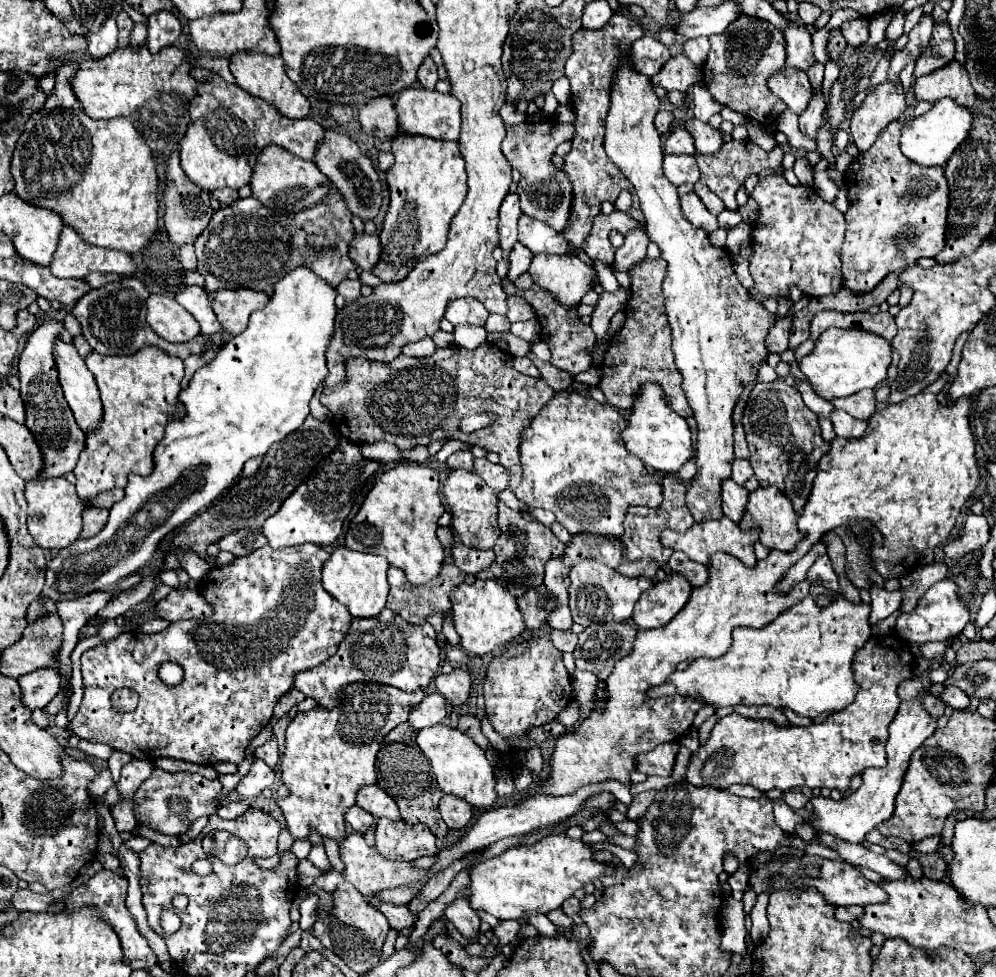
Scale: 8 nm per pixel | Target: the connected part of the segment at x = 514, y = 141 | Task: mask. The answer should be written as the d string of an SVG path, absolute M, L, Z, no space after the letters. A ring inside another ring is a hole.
M552 116L544 118L542 122L524 122L518 126L508 126L508 134L502 142L502 152L508 162L520 172L518 182L518 196L522 214L530 218L540 218L554 230L562 232L568 222L568 212L572 212L572 184L566 174L552 164L552 156L556 154L556 146L566 142L574 136L574 126L554 120ZM530 182L540 184L540 188L530 186Z

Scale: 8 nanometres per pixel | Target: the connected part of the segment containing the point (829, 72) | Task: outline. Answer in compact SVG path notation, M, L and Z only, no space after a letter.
M828 62L825 65L824 79L823 79L822 85L824 88L826 107L828 106L830 86L832 85L832 82L834 82L839 77L839 74L840 74L840 68L835 63Z

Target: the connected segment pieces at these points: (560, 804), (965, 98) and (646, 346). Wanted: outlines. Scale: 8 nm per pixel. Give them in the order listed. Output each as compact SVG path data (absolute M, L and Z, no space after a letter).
M604 780L604 784L588 784L584 788L578 788L576 792L568 794L568 796L532 796L532 800L524 800L524 804L514 804L514 806L496 806L488 812L482 812L480 818L476 820L474 828L470 828L464 838L460 838L456 844L448 846L446 850L442 850L438 854L438 862L430 868L430 876L434 876L438 870L450 866L452 862L456 862L458 858L462 858L464 854L468 852L474 852L474 850L480 850L480 848L488 848L492 846L494 842L506 838L506 836L514 836L514 834L526 834L526 832L532 832L532 830L540 830L540 828L546 828L546 826L552 826L552 824L558 824L570 816L574 816L586 800L590 800L592 796L598 796L600 792L610 792L618 802L624 802L626 806L632 802L632 794L630 794L630 786L624 786L620 784L618 780Z
M952 60L946 68L940 68L928 76L916 78L912 84L912 90L918 102L920 100L936 102L944 96L956 100L956 104L964 108L974 108L974 102L976 102L968 72L956 60Z
M644 258L632 272L630 276L630 300L626 304L626 322L622 330L610 338L608 350L604 354L602 362L602 378L598 388L606 396L606 400L616 406L618 410L628 410L632 408L632 400L636 390L644 382L656 382L664 388L666 400L672 410L676 410L680 416L690 418L692 410L688 406L688 400L682 390L682 376L676 370L674 364L674 354L672 354L672 330L668 328L668 318L664 312L664 302L662 302L662 280L666 274L666 264L662 258Z

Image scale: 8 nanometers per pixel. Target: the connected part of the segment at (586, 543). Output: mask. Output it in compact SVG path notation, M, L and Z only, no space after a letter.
M572 536L564 550L564 562L576 564L582 558L604 558L604 564L618 568L622 562L622 542L610 536Z

